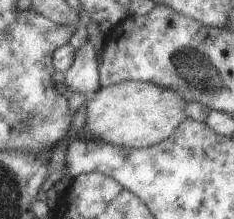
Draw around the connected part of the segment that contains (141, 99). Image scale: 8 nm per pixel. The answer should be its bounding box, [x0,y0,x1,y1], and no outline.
[86,80,188,148]

